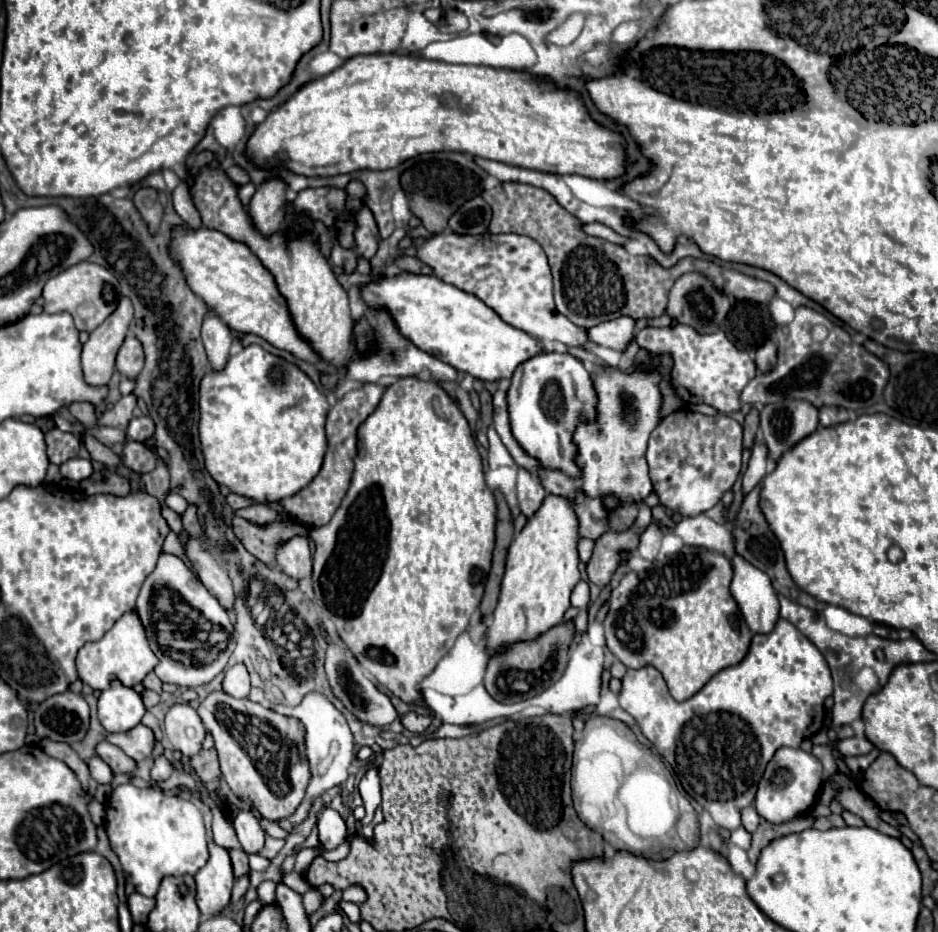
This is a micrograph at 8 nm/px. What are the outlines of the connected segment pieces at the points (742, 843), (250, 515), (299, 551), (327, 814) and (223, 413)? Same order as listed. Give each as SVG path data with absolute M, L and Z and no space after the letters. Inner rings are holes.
M740 826L740 828L736 828L736 830L732 832L730 842L736 844L736 846L740 846L740 848L744 848L744 850L748 850L748 848L750 848L750 834Z
M256 504L256 506L242 508L242 510L238 510L236 514L242 516L242 518L246 518L248 522L260 524L260 526L262 526L262 524L268 524L268 522L274 522L274 520L278 518L278 514L276 514L272 508L264 506L264 504Z
M294 536L290 544L282 544L282 548L278 548L276 566L280 568L282 574L298 582L304 578L310 578L312 576L312 554L310 554L308 536Z
M324 808L324 812L320 814L318 830L320 830L320 844L326 850L334 850L346 840L346 822L332 808Z
M252 344L230 356L222 372L210 372L200 384L200 440L206 458L206 470L212 478L230 488L230 492L262 500L284 500L298 494L320 472L326 454L326 394L294 364L272 356Z

